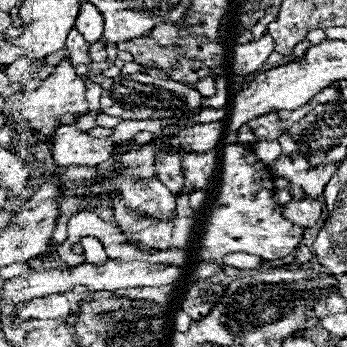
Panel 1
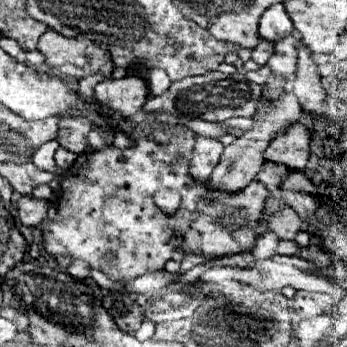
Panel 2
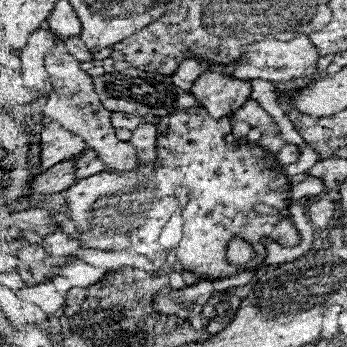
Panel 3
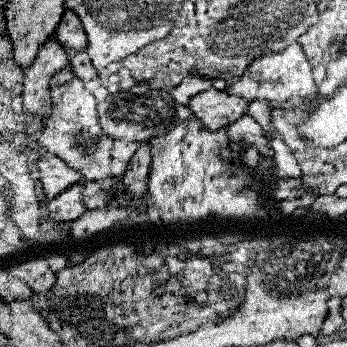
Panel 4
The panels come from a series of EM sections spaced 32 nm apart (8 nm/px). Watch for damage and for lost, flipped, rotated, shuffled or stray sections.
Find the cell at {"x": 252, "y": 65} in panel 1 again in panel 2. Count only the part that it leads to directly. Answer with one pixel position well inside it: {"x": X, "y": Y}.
{"x": 79, "y": 57}

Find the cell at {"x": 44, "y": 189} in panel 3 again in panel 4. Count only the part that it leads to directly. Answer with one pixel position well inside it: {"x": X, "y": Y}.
{"x": 67, "y": 207}

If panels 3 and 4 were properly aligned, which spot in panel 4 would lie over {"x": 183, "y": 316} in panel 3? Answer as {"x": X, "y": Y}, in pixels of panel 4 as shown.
{"x": 185, "y": 298}

